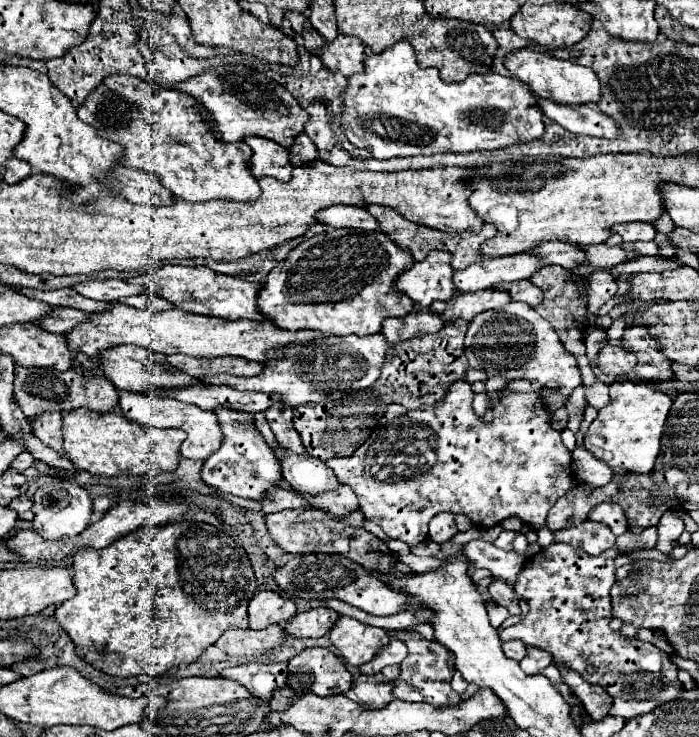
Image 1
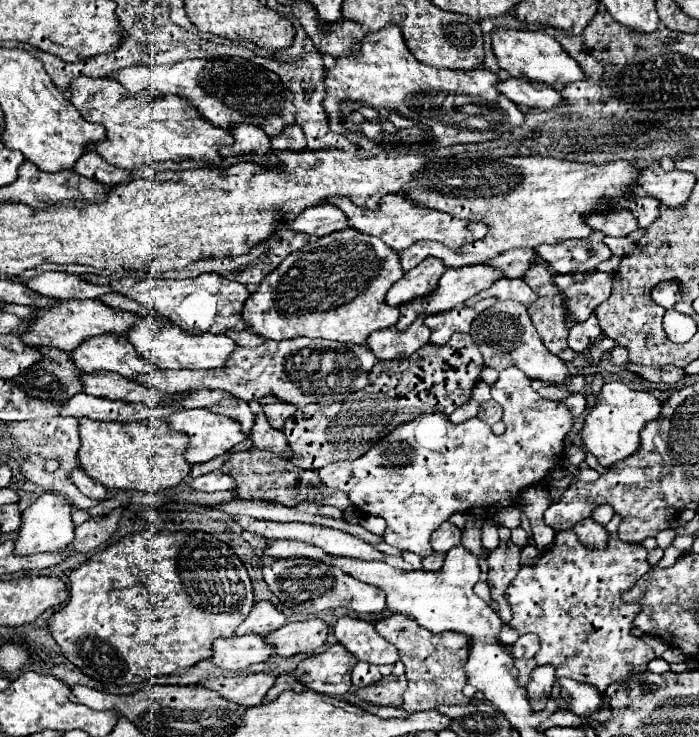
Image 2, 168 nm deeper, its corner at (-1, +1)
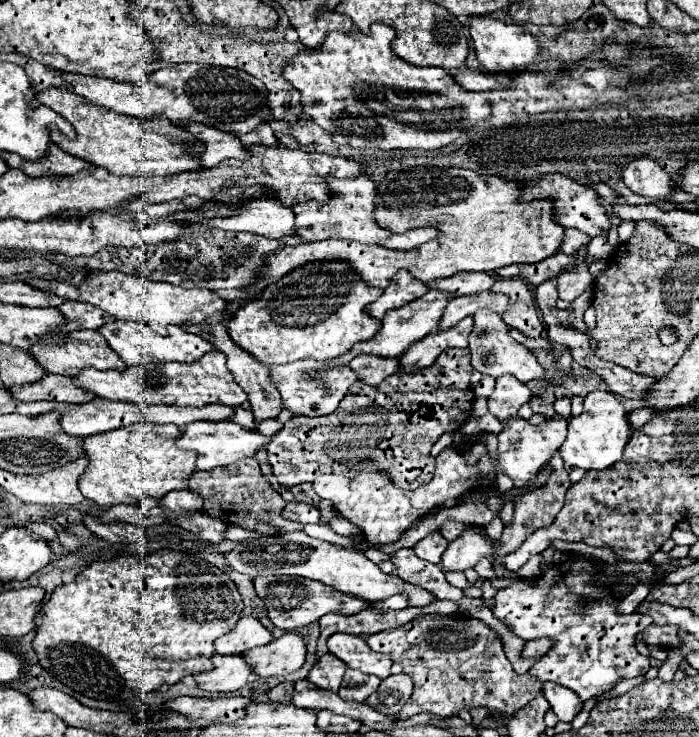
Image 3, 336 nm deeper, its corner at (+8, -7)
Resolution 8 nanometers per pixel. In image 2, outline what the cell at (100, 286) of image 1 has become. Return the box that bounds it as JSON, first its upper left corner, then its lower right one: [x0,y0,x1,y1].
[24,272,112,300]

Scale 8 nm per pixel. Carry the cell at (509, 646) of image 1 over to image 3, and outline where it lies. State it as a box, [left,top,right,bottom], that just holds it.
[521,638,551,658]

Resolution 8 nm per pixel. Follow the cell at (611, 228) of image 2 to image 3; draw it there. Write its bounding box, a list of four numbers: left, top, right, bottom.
[523,174,611,238]

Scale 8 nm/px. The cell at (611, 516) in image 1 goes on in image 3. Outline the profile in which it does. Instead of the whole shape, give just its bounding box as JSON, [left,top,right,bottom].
[493,552,653,702]

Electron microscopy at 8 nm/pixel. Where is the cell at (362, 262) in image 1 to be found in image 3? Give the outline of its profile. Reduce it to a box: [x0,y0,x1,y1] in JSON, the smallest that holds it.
[227,260,383,364]

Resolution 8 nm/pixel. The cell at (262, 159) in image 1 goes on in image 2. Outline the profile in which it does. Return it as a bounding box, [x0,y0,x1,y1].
[218,124,274,158]

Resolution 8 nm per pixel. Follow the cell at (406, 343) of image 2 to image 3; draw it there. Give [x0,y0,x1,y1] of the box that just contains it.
[349,356,399,386]

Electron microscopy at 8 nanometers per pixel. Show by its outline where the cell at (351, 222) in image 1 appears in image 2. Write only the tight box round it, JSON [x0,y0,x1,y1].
[284,204,348,236]

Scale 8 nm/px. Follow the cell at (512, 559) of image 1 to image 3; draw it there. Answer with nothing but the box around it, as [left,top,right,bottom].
[441,522,465,542]

